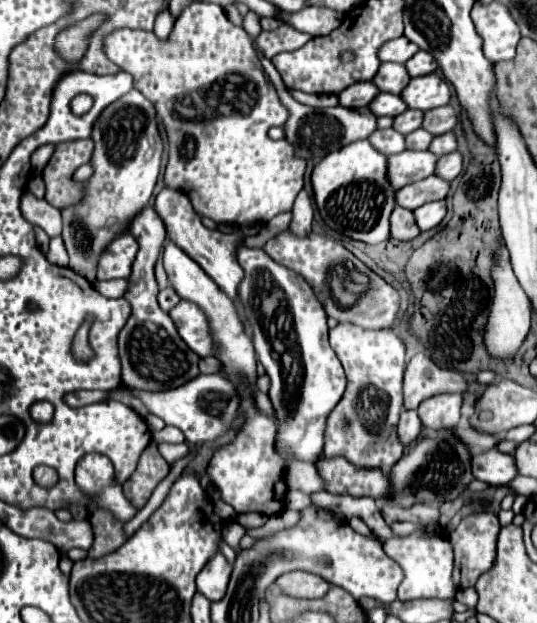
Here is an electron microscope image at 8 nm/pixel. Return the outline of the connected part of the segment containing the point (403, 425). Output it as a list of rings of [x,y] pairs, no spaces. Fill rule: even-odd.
[[[414,409],[402,411],[400,423],[398,423],[398,435],[400,435],[402,445],[412,443],[420,435],[420,429],[422,429],[422,421],[420,421],[418,413]]]

